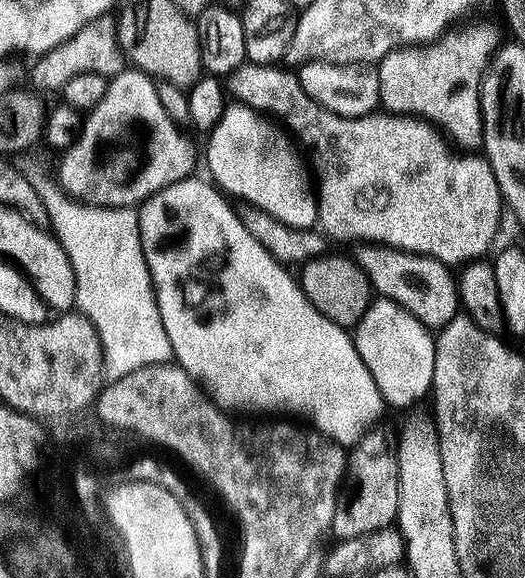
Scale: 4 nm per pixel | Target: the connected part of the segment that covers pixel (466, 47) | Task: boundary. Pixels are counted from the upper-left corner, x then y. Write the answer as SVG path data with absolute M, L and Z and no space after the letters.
M472 22L458 25L428 46L405 46L401 50L393 50L378 65L379 81L382 84L381 106L390 114L423 118L426 122L433 123L465 152L477 152L482 149L485 120L479 112L481 83L485 79L490 62L503 46L500 32L491 23Z

